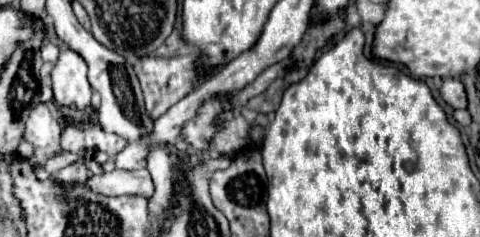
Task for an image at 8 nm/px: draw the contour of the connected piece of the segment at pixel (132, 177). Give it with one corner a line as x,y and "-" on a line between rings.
116,169
112,173
90,177
86,181
86,185
90,189
94,189
96,193
108,195
108,197
140,195
140,197
146,197
148,199
154,193
152,177
148,175
146,169
138,169
138,171
122,171
122,169

